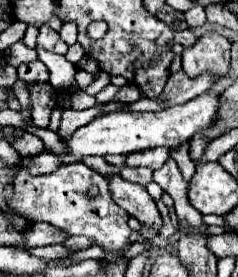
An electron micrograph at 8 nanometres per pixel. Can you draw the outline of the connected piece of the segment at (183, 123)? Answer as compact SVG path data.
M204 93L196 99L190 99L182 105L174 105L160 113L126 113L126 111L102 113L102 115L96 115L88 125L76 129L70 137L60 139L66 149L64 155L44 149L36 157L22 157L18 167L26 167L30 171L30 175L50 175L56 169L60 169L62 165L78 163L88 155L108 155L108 153L128 155L128 153L156 149L156 147L172 149L172 147L178 147L178 145L190 141L194 133L204 131L210 125L214 125L214 119L218 115L218 103L220 103L220 97Z

